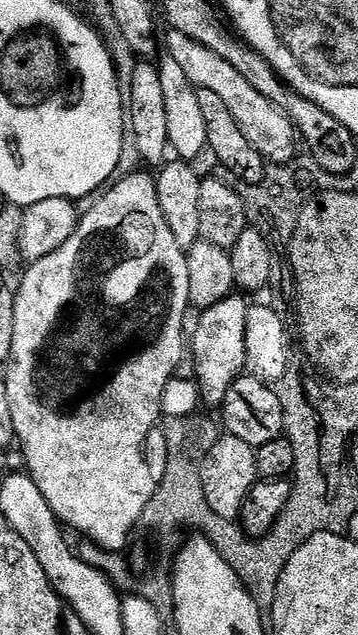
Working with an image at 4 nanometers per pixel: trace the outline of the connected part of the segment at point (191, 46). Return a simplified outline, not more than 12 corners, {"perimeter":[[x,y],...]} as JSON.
{"perimeter":[[170,31],[165,50],[198,91],[228,105],[244,137],[289,164],[286,114],[224,57]]}

